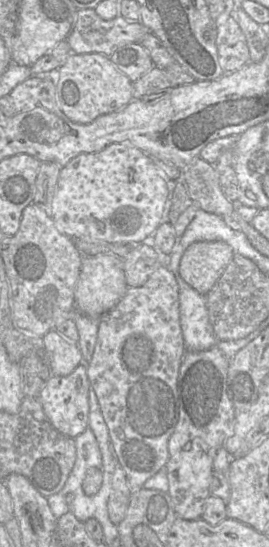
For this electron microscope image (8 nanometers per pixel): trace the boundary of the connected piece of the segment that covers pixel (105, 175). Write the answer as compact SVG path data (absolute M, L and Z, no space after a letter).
M112 143L103 150L96 153L82 153L71 159L61 168L55 195L52 203L52 219L60 232L72 239L82 239L84 241L107 242L111 244L140 244L153 245L153 234L158 226L168 219L168 209L171 197L171 182L162 174L154 164L153 159L142 150L130 143Z

